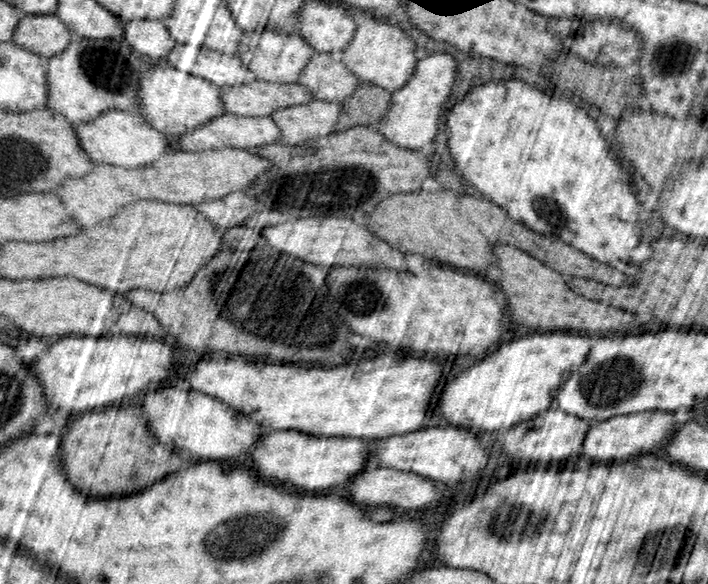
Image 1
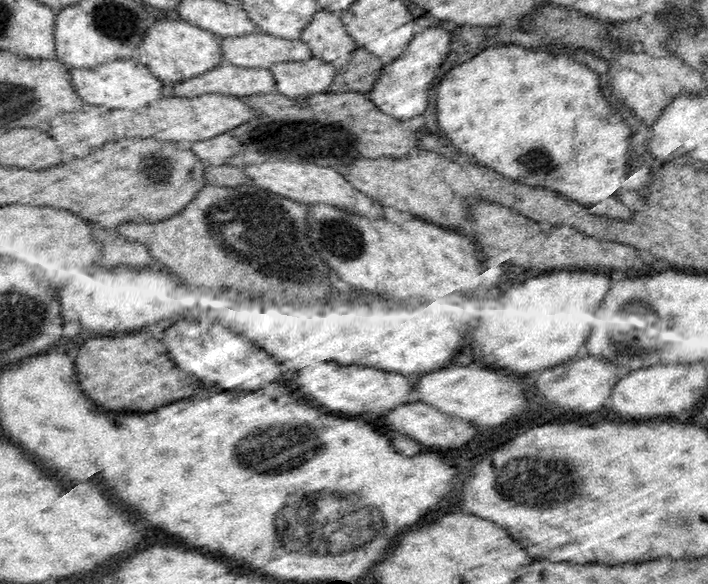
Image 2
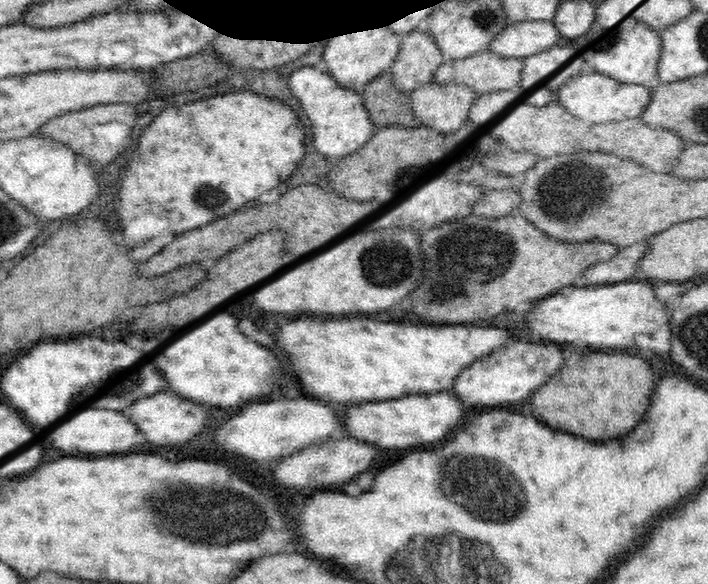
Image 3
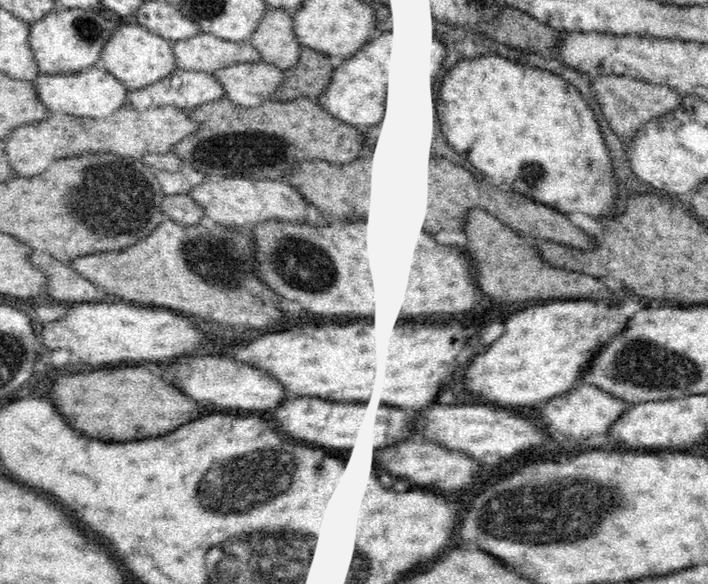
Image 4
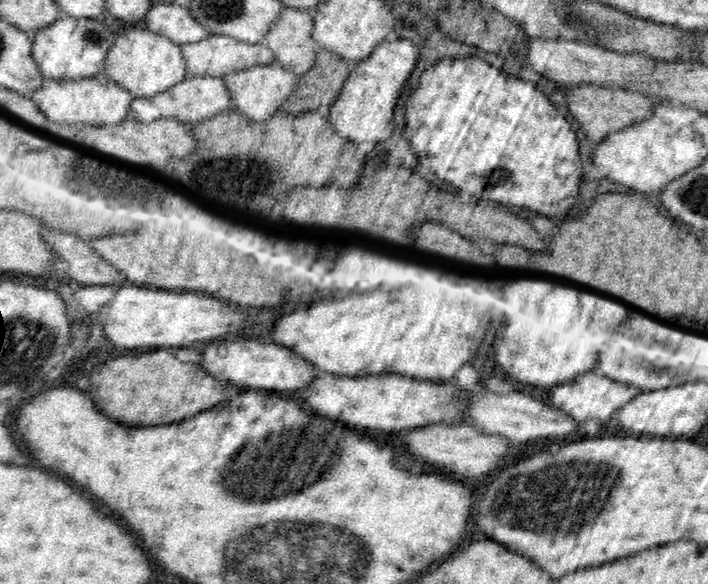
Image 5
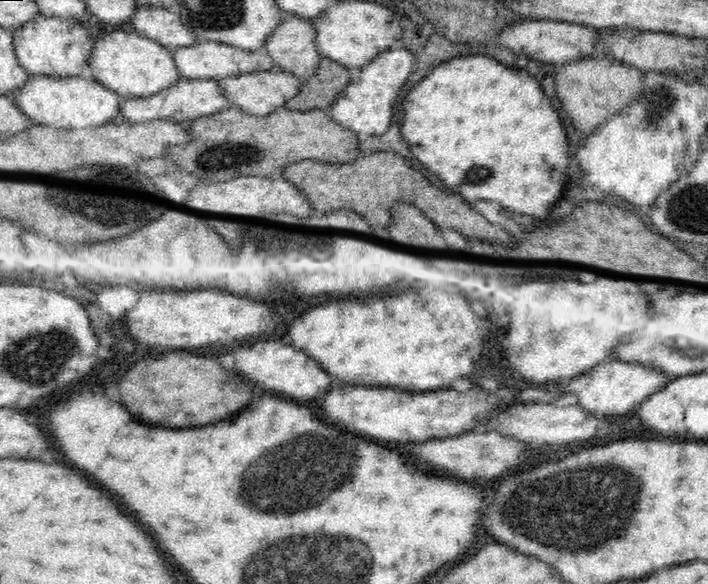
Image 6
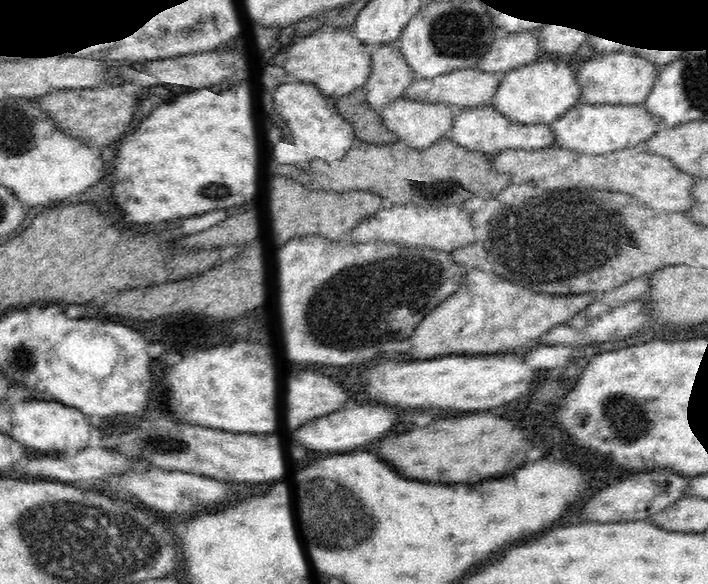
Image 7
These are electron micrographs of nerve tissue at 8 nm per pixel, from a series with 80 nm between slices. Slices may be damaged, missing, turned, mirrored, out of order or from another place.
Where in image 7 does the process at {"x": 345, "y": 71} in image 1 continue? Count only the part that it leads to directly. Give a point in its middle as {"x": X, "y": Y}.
{"x": 390, "y": 74}

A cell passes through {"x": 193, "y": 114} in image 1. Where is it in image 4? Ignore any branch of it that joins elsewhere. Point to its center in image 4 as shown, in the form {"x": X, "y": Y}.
{"x": 134, "y": 55}

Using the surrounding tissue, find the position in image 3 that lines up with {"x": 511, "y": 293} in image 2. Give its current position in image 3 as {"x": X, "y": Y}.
{"x": 237, "y": 322}

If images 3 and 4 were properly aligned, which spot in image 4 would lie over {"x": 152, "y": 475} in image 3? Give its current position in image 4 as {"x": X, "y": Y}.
{"x": 585, "y": 472}

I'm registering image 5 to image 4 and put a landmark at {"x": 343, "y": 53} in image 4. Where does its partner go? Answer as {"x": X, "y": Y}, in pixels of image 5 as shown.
{"x": 364, "y": 59}

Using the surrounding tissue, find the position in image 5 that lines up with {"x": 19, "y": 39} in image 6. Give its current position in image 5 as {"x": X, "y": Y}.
{"x": 32, "y": 38}

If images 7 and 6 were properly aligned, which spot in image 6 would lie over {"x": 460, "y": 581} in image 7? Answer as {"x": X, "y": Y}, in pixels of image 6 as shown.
{"x": 159, "y": 529}

